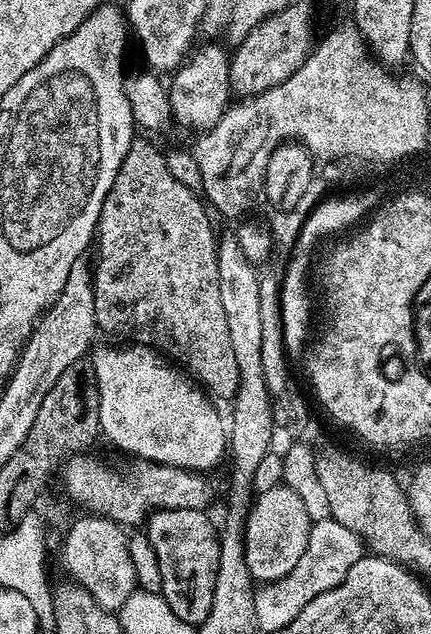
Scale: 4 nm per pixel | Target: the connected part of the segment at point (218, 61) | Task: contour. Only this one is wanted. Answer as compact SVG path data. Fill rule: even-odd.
M207 44L199 47L191 56L189 63L177 72L175 87L168 91L171 118L181 127L194 132L202 132L213 126L230 105L229 77L230 55L215 46Z

